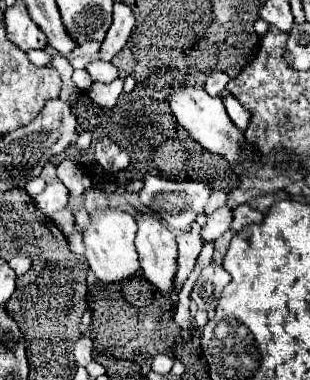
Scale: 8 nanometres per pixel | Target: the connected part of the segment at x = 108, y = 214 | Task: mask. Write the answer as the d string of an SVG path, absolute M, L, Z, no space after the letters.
M95 208L89 216L89 224L83 230L83 244L85 244L85 258L89 262L89 268L95 272L97 280L101 282L121 282L129 276L133 276L139 270L137 262L137 250L135 250L135 218L129 212L123 212L119 208Z

